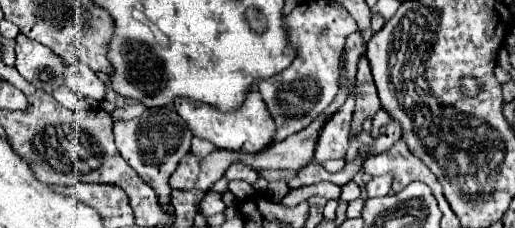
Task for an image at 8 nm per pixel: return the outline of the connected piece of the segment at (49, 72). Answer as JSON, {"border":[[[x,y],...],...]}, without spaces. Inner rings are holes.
{"border":[[[22,33],[16,37],[16,69],[26,81],[52,93],[64,85],[64,67],[66,63],[50,47],[44,47]]]}

